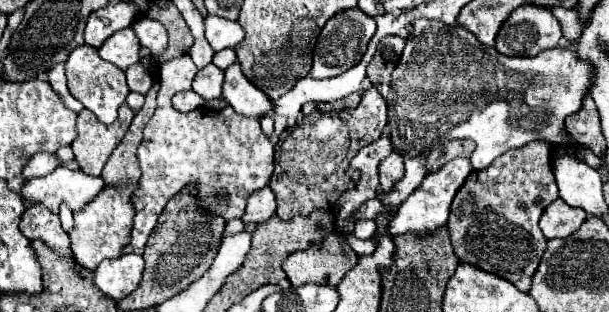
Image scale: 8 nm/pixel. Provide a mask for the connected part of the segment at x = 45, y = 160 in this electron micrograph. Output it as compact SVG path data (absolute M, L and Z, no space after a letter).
M36 154L22 172L22 178L34 178L34 176L44 176L50 174L50 170L56 168L56 156L54 154Z

